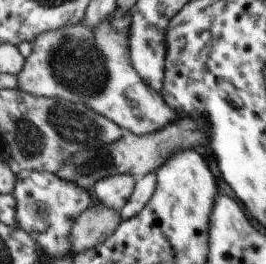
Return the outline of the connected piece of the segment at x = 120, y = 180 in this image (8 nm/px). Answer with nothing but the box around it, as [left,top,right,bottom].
[92,174,136,212]

